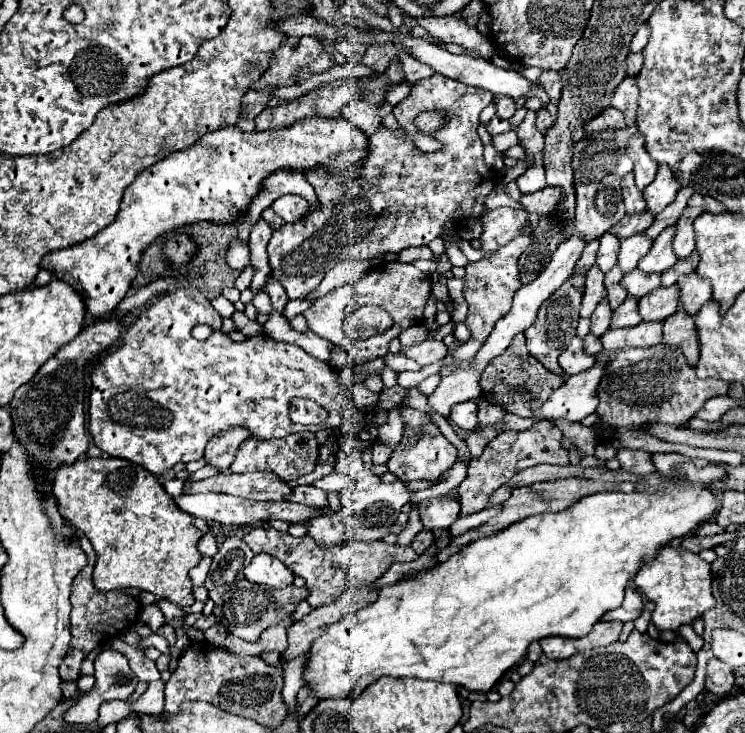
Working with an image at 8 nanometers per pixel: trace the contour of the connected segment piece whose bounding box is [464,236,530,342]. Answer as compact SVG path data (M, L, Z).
M518 236L504 248L500 248L494 256L472 262L466 266L466 276L464 276L464 298L468 302L468 316L466 316L466 326L472 332L472 338L478 342L484 342L488 334L492 332L494 324L506 316L506 312L512 308L512 298L516 290L522 286L520 282L520 270L518 270L518 258L528 248L530 236Z

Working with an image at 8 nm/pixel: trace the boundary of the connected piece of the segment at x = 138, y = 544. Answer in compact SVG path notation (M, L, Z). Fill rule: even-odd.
M80 458L72 466L62 466L56 470L52 494L58 500L62 518L70 526L78 528L94 546L96 566L92 580L96 590L108 592L120 588L138 588L142 592L152 592L154 596L158 596L156 600L170 600L180 608L194 604L188 572L202 558L202 554L198 552L198 540L202 532L194 528L194 518L182 512L164 492L154 474L120 458Z

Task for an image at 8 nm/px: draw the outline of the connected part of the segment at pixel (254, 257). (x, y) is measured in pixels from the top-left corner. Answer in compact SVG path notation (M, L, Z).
M260 218L252 232L250 232L250 260L252 260L252 266L256 270L254 274L254 280L250 284L250 290L252 292L258 292L258 288L266 282L266 278L270 276L270 268L268 268L268 256L266 256L266 244L272 236L272 228Z

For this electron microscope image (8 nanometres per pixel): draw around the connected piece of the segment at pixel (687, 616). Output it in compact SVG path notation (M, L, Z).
M664 546L656 552L654 558L644 560L642 568L634 578L636 586L648 600L656 604L652 612L652 622L658 630L678 630L684 624L692 624L702 618L704 612L714 608L712 596L712 572L710 564L704 562L698 554L692 554L684 548Z

